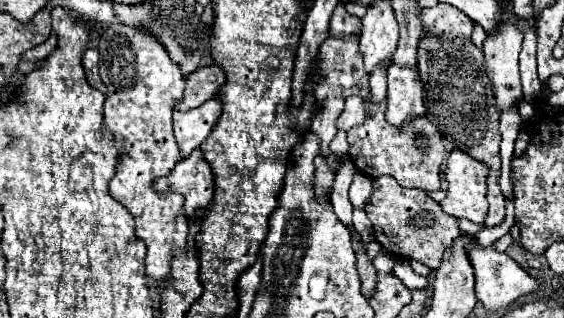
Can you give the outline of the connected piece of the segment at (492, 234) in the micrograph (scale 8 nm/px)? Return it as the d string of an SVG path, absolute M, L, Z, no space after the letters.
M506 199L506 218L505 220L495 228L483 228L479 234L477 234L477 244L481 246L491 246L495 240L500 239L504 235L510 232L511 227L515 221L515 207L513 199Z

